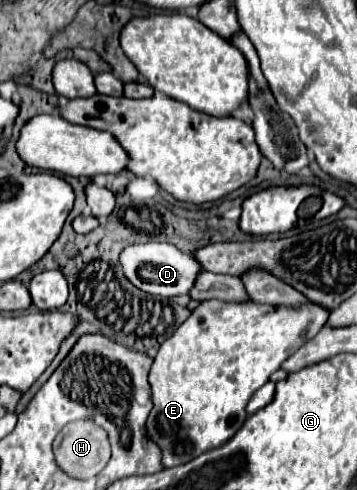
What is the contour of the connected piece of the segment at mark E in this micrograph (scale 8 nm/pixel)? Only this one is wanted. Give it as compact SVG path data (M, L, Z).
M221 300L201 302L199 308L167 338L149 372L149 384L153 392L153 410L147 418L147 434L163 452L163 468L173 468L185 464L203 452L223 446L245 422L245 406L269 376L281 368L281 364L295 354L305 342L315 338L319 330L327 324L329 314L321 306L301 306L301 310L291 310L285 306L265 306L257 302L231 304Z

